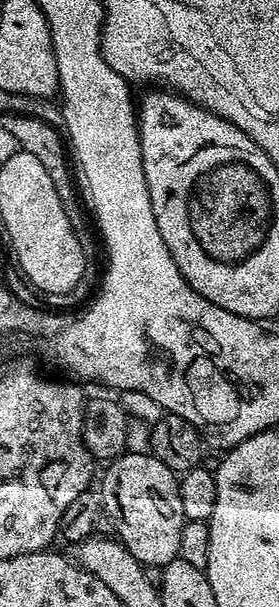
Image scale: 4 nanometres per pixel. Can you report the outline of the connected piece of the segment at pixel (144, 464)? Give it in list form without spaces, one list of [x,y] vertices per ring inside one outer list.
[[[125,451],[105,465],[100,499],[104,512],[116,522],[117,539],[145,567],[162,567],[178,559],[180,530],[186,525],[180,506],[179,477],[150,452]]]

